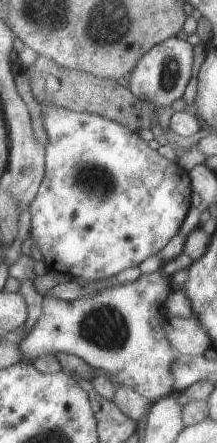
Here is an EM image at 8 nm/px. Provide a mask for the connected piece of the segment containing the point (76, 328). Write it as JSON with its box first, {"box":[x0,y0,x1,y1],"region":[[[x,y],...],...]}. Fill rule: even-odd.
{"box":[19,269,179,403],"region":[[[159,269],[156,272],[141,275],[133,283],[123,283],[117,287],[109,287],[95,295],[85,295],[75,301],[57,299],[53,295],[43,296],[43,311],[31,333],[19,343],[19,351],[23,351],[23,365],[38,365],[43,355],[54,355],[63,352],[76,355],[83,359],[90,367],[104,371],[111,379],[113,385],[133,387],[151,403],[163,399],[165,395],[174,392],[175,379],[173,379],[173,363],[179,355],[172,347],[165,333],[164,322],[169,321],[167,302],[173,289],[171,276],[165,276]]]}

